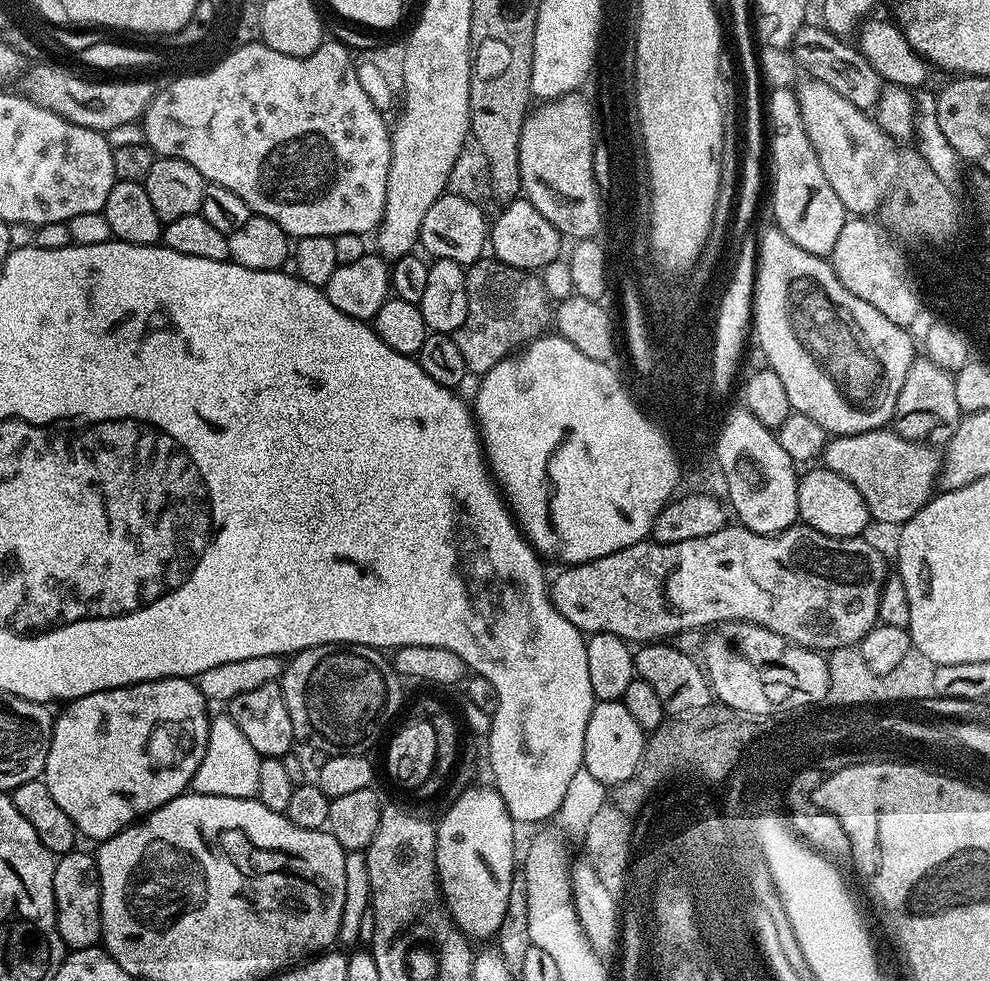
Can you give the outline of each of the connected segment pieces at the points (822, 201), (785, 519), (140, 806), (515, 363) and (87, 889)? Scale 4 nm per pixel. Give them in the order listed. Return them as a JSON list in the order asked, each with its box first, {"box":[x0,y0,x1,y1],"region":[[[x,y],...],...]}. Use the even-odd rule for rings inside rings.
[{"box":[766,87,846,257],"region":[[[773,87],[766,102],[766,132],[770,137],[770,160],[776,167],[772,176],[772,216],[794,246],[802,246],[815,256],[831,257],[834,242],[842,234],[846,211],[840,198],[826,180],[818,154],[803,128],[797,93],[791,87]]]},{"box":[717,406,798,536],"region":[[[737,406],[723,417],[717,434],[718,472],[728,483],[731,511],[741,525],[763,536],[775,536],[798,520],[797,465],[782,450],[773,429],[762,426],[747,408]]]},{"box":[42,676,210,842],"region":[[[183,676],[143,680],[126,688],[111,688],[67,701],[52,726],[50,754],[42,779],[50,794],[54,794],[54,802],[70,814],[77,833],[103,842],[176,796],[185,795],[202,762],[202,754],[206,754],[210,723],[207,707],[200,687]]]},{"box":[474,334,660,566],"region":[[[545,334],[515,354],[507,356],[479,377],[480,389],[476,392],[474,419],[480,442],[484,446],[484,459],[494,473],[494,479],[502,489],[502,495],[521,532],[527,536],[528,543],[541,557],[561,560],[559,563],[564,566],[585,564],[606,554],[614,554],[626,546],[645,543],[651,537],[654,518],[658,518],[660,513],[656,508],[656,496],[660,496],[660,468],[654,468],[656,456],[652,456],[656,431],[650,430],[648,424],[641,422],[638,413],[628,404],[629,389],[624,389],[623,382],[616,377],[612,366],[602,360],[586,358],[582,350],[570,346],[570,342],[558,334]]]},{"box":[54,850,101,949],"region":[[[73,850],[63,853],[54,870],[54,902],[56,925],[69,949],[93,947],[101,939],[100,927],[100,871],[96,857],[90,851]]]}]

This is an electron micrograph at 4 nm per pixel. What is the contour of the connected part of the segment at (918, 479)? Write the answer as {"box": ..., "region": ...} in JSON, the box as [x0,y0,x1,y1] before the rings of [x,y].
{"box":[822,426,941,526],"region":[[[888,426],[849,436],[832,436],[822,453],[823,467],[846,478],[846,482],[862,494],[869,517],[875,523],[877,520],[893,526],[914,518],[932,499],[941,463],[941,453],[933,445],[902,438]]]}

